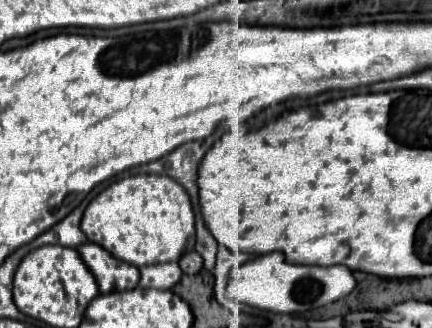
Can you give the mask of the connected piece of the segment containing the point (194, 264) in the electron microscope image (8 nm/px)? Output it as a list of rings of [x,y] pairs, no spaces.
[[[188,251],[180,257],[178,265],[186,275],[196,275],[202,269],[202,257],[196,251]]]

